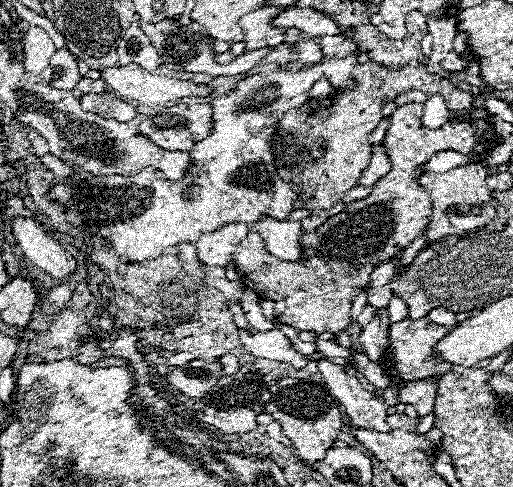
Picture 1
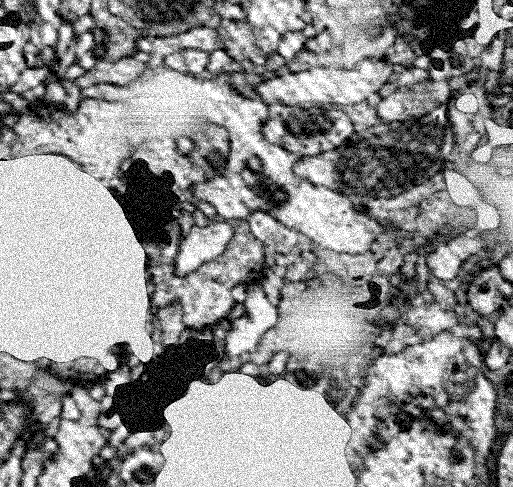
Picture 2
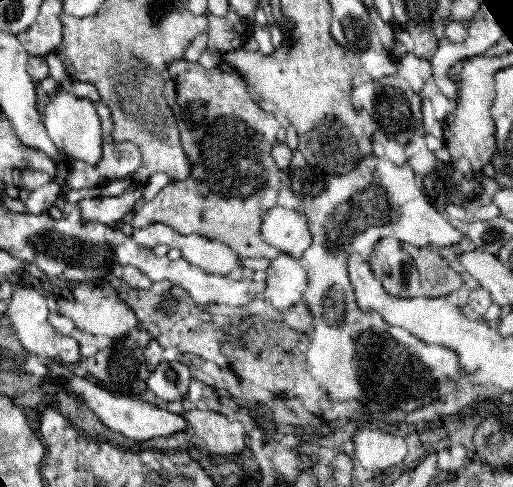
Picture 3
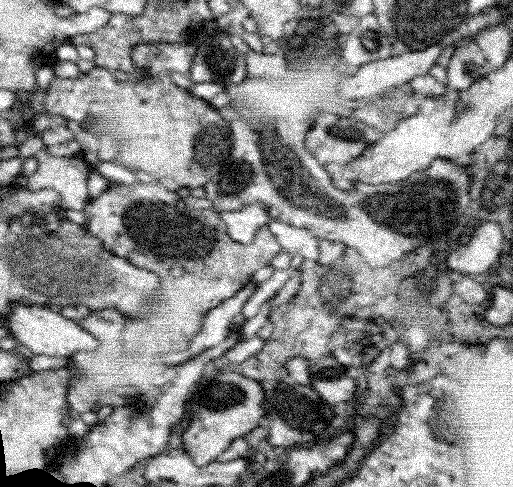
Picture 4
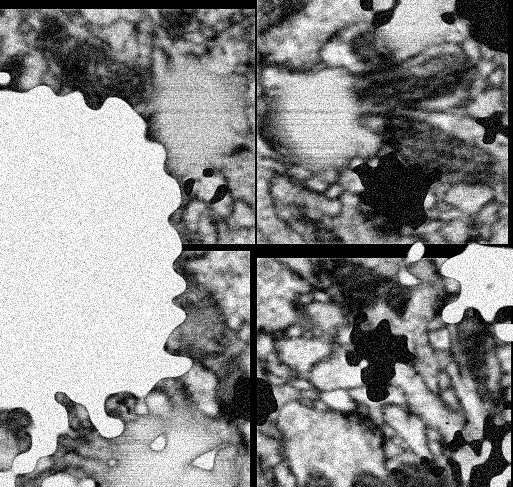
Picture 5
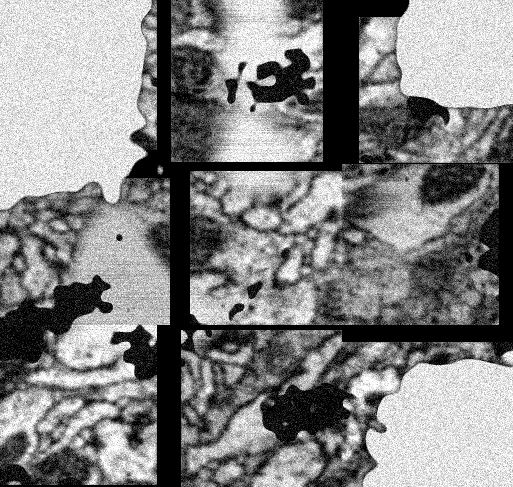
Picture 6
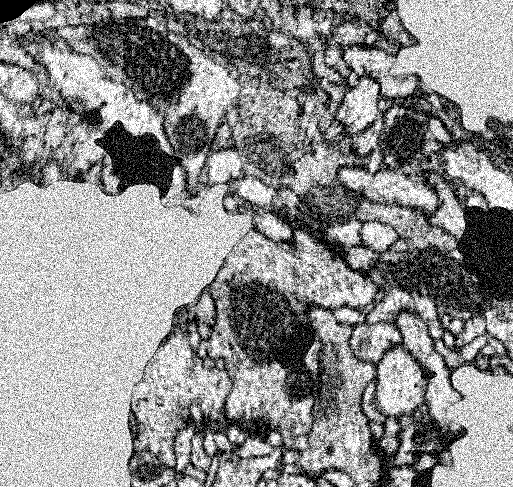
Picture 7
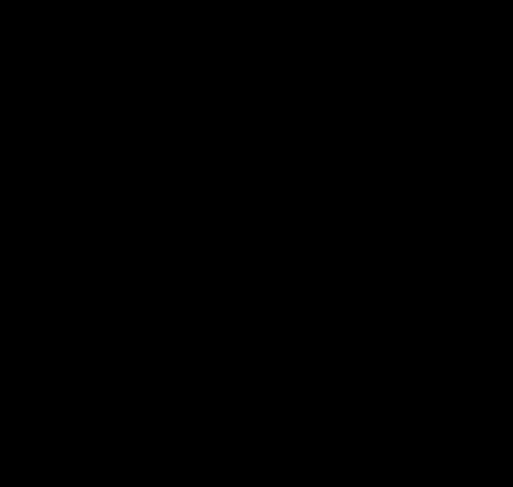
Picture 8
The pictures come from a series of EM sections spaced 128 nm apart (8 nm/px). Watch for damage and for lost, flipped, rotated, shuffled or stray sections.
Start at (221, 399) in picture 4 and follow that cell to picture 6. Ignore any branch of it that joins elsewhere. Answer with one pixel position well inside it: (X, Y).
(315, 365)

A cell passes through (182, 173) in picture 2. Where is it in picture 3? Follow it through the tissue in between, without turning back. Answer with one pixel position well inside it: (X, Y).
(310, 81)

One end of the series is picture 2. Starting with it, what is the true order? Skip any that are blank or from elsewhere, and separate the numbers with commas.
2, 1, 4, 3, 7, 6, 5

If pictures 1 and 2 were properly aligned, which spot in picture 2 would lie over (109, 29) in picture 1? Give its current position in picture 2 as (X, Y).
(403, 17)

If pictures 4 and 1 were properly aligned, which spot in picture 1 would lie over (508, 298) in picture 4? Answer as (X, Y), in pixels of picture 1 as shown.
(6, 304)

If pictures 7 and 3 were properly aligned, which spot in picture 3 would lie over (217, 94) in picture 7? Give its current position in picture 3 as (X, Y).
(339, 371)

